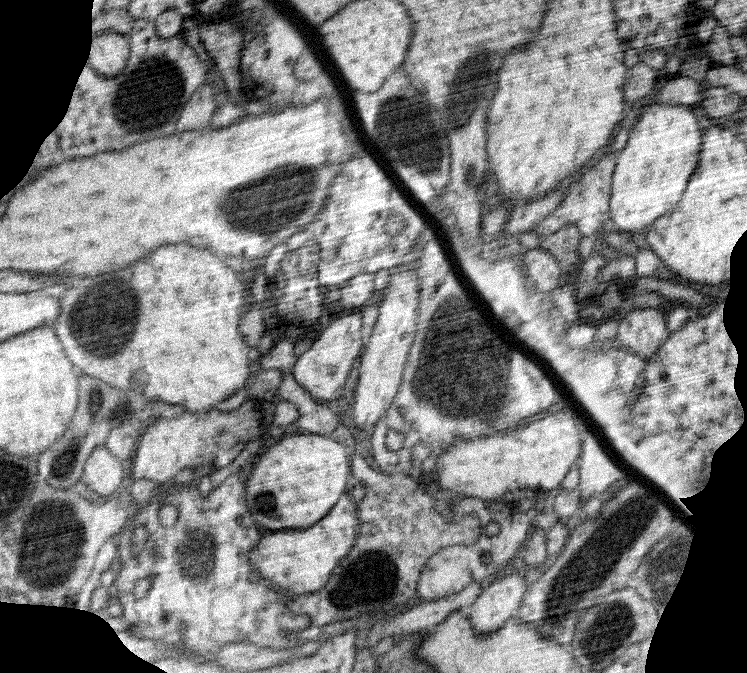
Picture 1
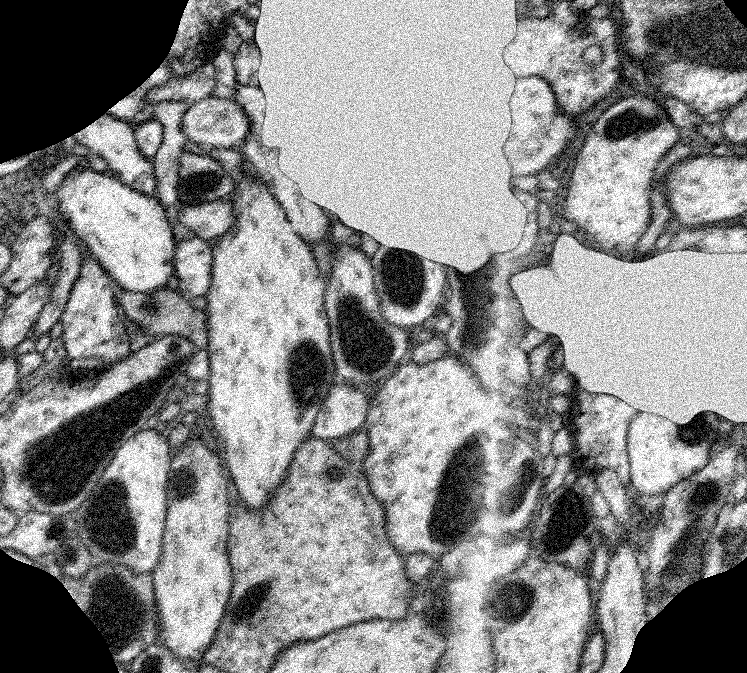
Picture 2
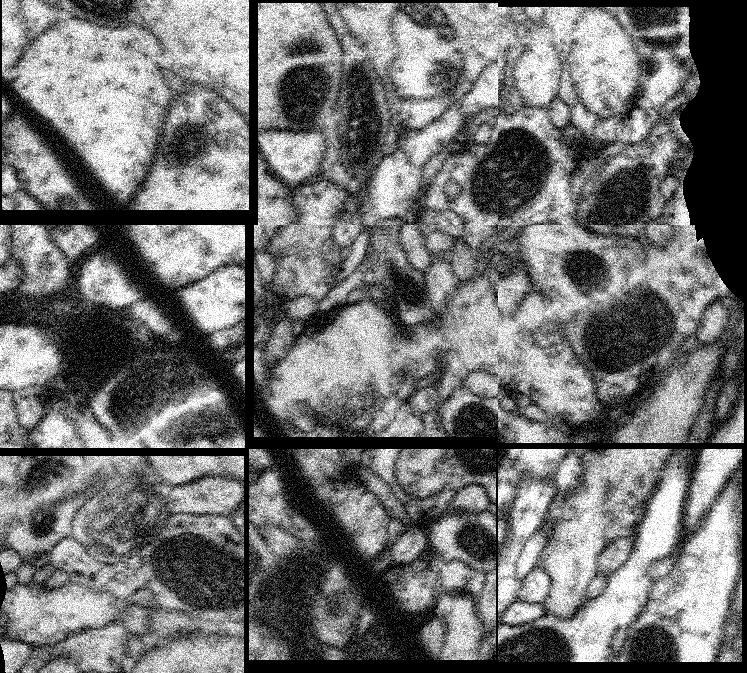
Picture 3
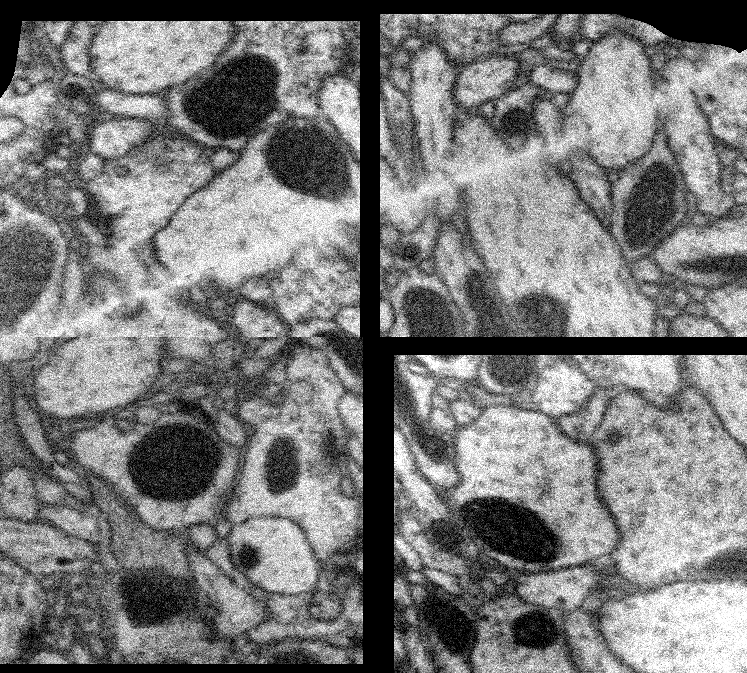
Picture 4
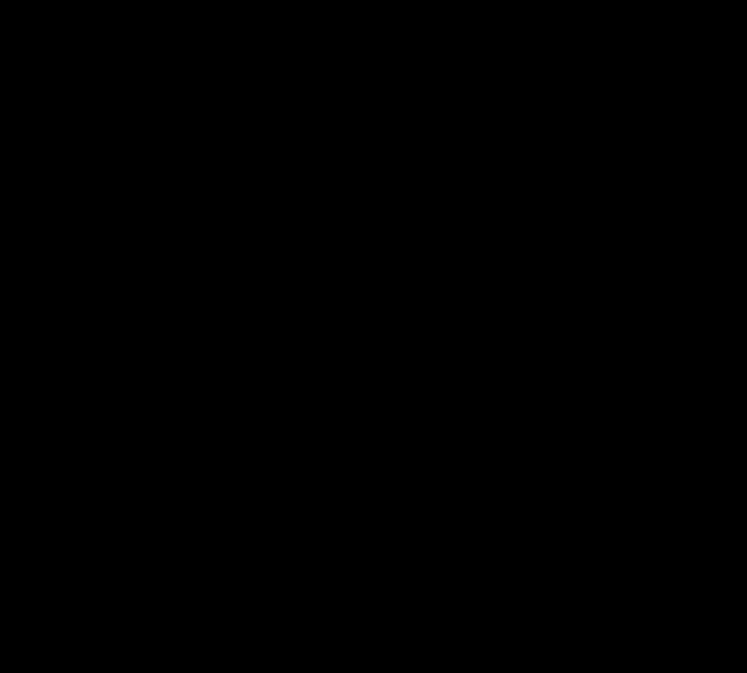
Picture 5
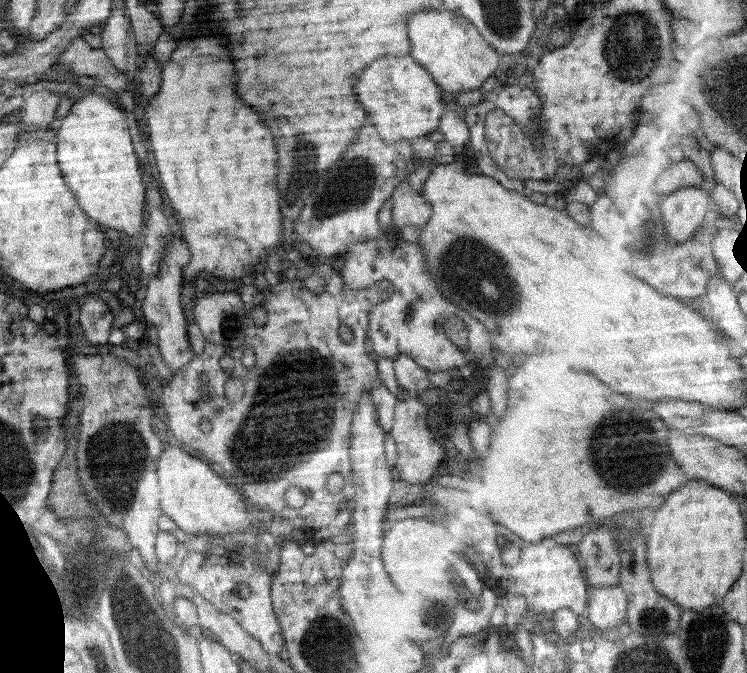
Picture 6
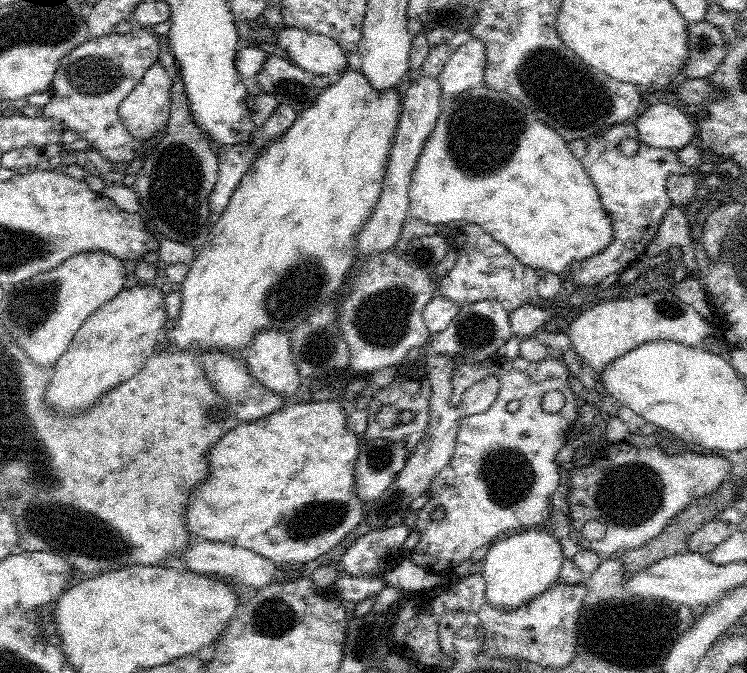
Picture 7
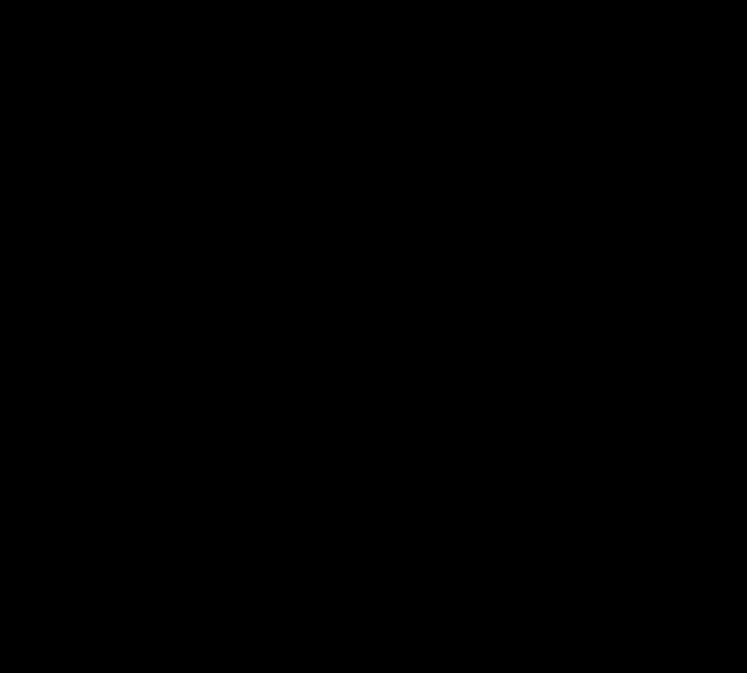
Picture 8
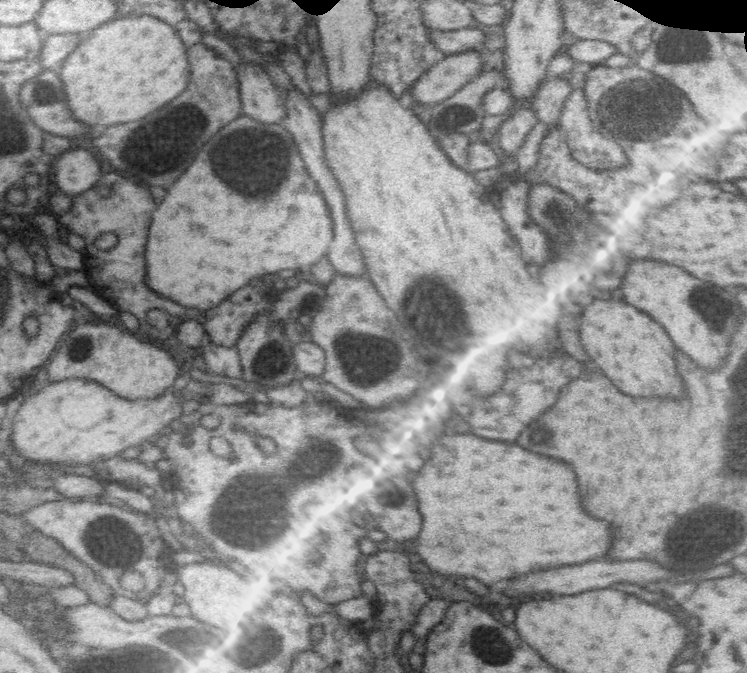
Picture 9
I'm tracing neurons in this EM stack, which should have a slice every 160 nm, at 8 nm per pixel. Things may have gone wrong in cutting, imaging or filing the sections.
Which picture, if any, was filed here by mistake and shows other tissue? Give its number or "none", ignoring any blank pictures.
3

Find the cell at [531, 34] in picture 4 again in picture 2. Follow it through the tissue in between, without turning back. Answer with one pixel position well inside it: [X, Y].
[196, 86]

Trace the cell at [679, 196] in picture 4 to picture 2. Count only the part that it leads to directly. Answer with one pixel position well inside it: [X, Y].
[164, 312]

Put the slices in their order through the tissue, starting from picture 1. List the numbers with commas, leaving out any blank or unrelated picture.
1, 6, 9, 7, 4, 2

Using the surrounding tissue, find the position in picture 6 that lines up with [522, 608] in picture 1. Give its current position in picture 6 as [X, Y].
[183, 641]

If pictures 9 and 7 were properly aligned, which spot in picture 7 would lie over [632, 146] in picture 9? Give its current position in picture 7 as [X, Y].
[104, 111]

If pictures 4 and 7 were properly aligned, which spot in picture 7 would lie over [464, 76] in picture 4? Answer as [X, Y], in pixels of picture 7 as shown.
[352, 62]

